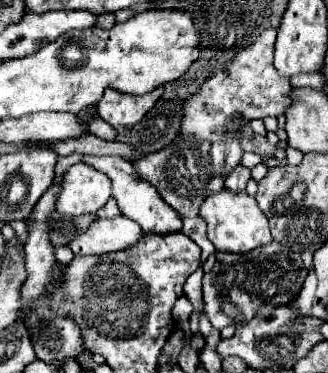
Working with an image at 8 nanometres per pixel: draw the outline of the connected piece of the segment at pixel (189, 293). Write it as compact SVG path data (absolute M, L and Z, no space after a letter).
M266 28L266 32L262 32L260 38L252 46L240 50L232 60L226 62L222 70L216 70L210 78L206 78L200 84L200 90L186 98L184 112L182 112L182 126L174 142L136 162L138 176L150 182L158 190L162 200L170 204L182 216L182 222L184 222L182 232L200 246L200 267L187 278L184 294L190 300L194 310L201 314L199 327L204 336L209 335L213 327L204 312L203 265L206 258L212 252L216 252L216 248L210 244L206 236L206 220L200 216L200 206L208 196L224 188L226 176L240 164L240 158L244 154L244 150L230 150L230 144L228 144L230 120L242 118L246 122L252 122L258 118L262 120L266 116L282 116L284 108L290 106L290 96L288 96L290 82L288 78L282 78L276 72L274 62L272 62L274 42L276 42L276 28Z

